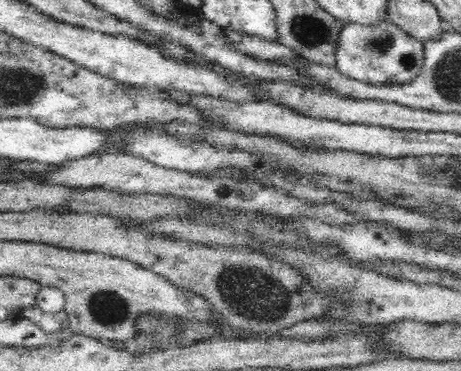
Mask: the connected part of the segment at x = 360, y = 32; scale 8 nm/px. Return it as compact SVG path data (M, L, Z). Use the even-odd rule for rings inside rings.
M378 19L368 25L348 21L338 33L335 58L338 71L352 79L376 86L404 84L422 71L424 44L388 19Z

